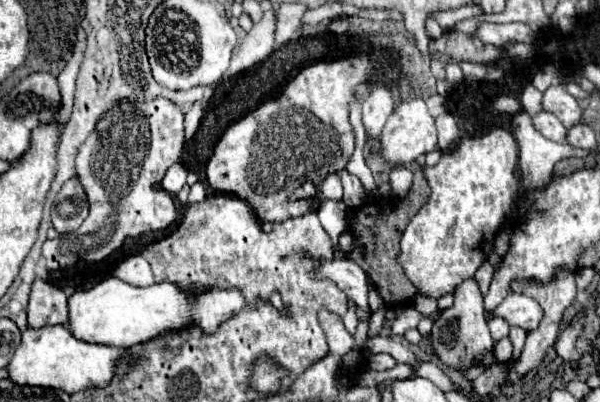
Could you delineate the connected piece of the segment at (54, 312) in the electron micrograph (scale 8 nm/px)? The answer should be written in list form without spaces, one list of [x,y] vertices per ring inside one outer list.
[[[36,278],[28,302],[28,326],[42,328],[48,324],[68,324],[68,296],[59,286]]]

